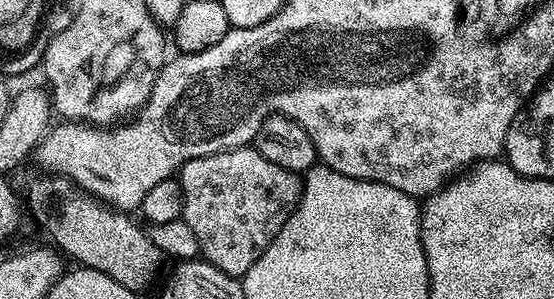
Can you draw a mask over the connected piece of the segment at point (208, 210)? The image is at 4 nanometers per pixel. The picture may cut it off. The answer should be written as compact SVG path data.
M251 146L189 160L179 170L177 181L183 188L182 219L197 232L206 261L237 279L242 279L269 248L303 195L300 175L265 160Z

